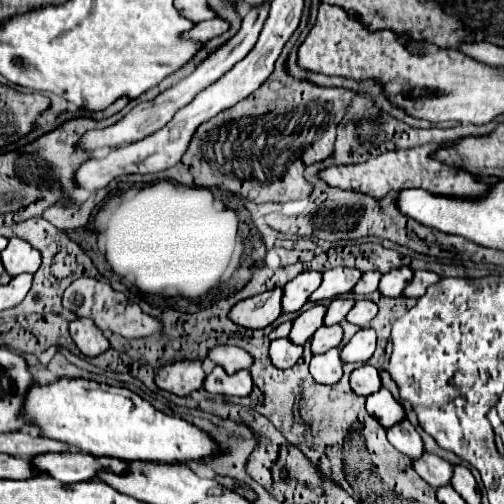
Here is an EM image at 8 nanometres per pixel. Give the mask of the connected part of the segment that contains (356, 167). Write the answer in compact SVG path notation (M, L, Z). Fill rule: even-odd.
M425 144L421 148L411 150L395 150L385 152L377 158L371 158L361 164L347 164L347 166L329 166L319 172L319 178L325 184L331 184L335 188L347 188L357 190L363 194L369 194L373 198L383 198L385 194L395 194L403 188L423 188L435 194L447 194L447 196L479 196L487 190L487 184L481 184L473 178L469 172L461 172L457 168L449 168L445 164L439 164L431 158L431 154L445 144Z

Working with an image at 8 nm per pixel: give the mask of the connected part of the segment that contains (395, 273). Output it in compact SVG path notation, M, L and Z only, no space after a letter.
M401 266L401 268L393 268L391 272L383 274L381 276L381 282L379 282L379 292L383 296L389 296L389 298L397 298L403 294L405 286L411 282L413 278L413 270L409 266Z

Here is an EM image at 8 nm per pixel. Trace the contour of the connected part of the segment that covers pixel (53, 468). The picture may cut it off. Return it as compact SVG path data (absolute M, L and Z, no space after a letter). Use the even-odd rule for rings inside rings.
M49 452L33 456L31 462L35 464L35 470L39 474L47 474L59 482L73 484L81 480L93 480L97 470L115 472L121 474L127 470L127 464L117 458L107 456L93 456L93 454L81 454L81 452Z

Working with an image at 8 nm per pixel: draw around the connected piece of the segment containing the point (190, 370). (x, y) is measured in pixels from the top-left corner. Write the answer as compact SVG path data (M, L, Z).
M177 362L171 366L163 366L155 376L155 384L161 390L177 396L189 396L191 392L199 390L203 380L205 372L201 368L201 362Z

